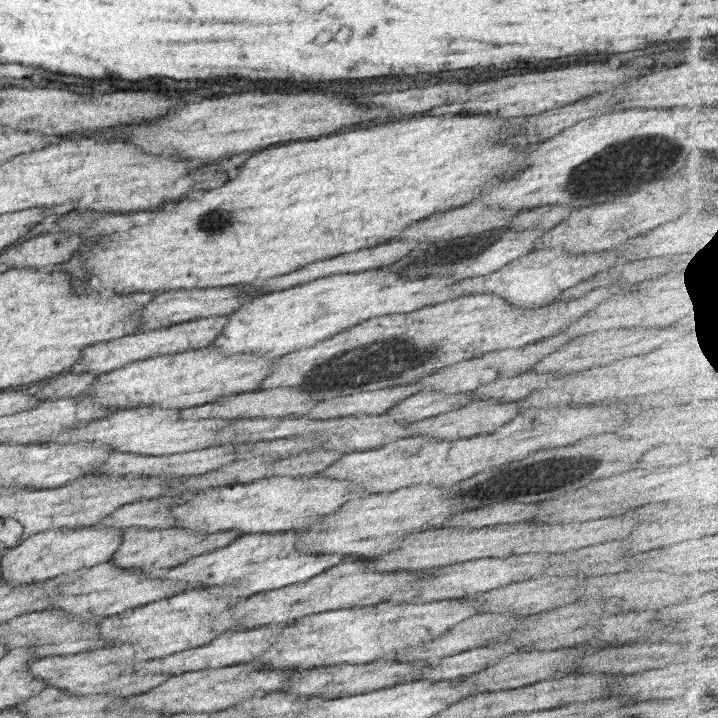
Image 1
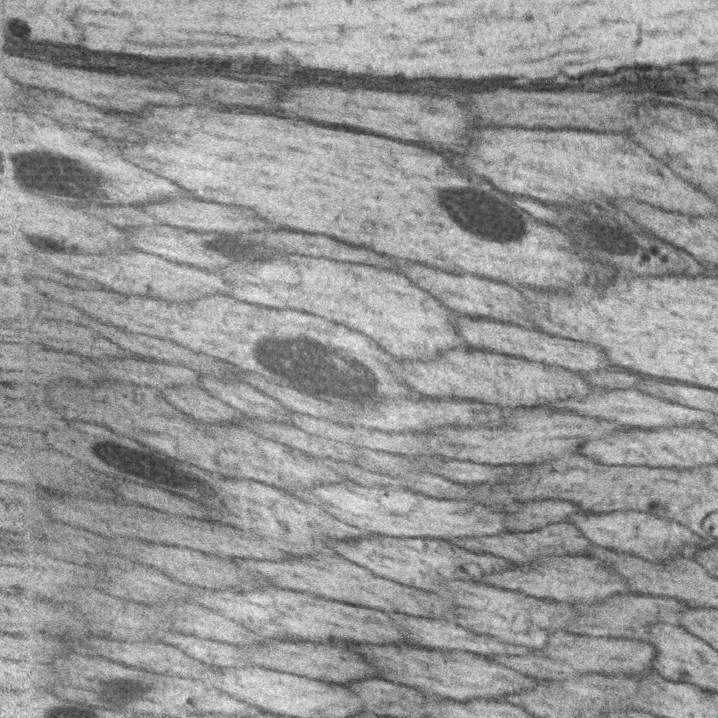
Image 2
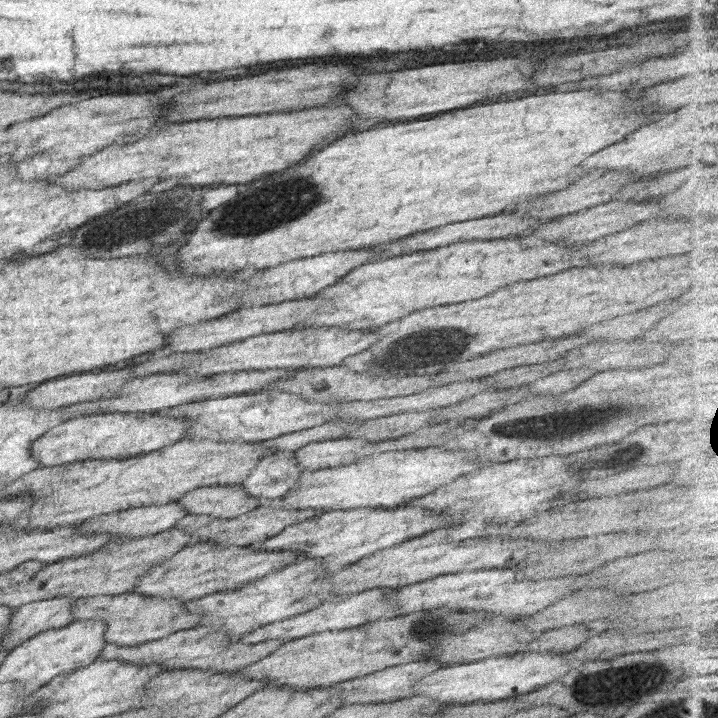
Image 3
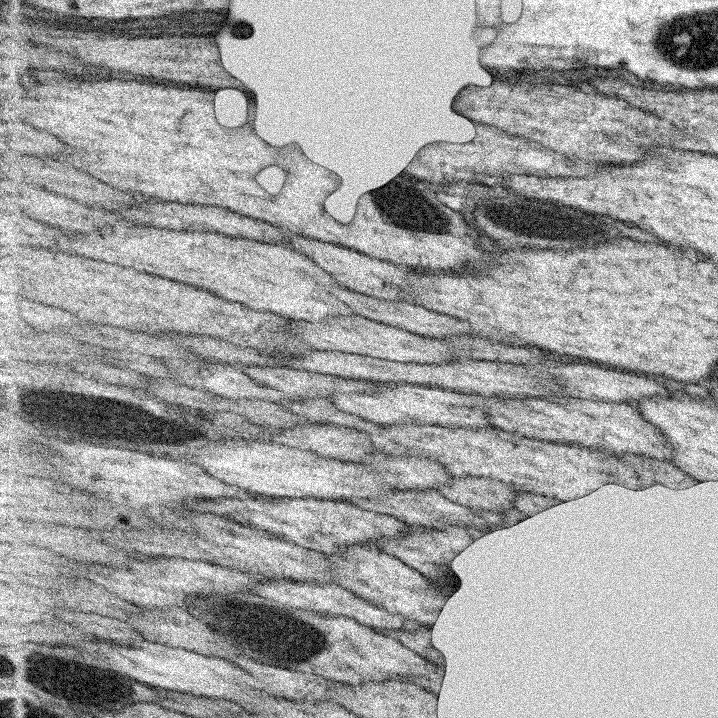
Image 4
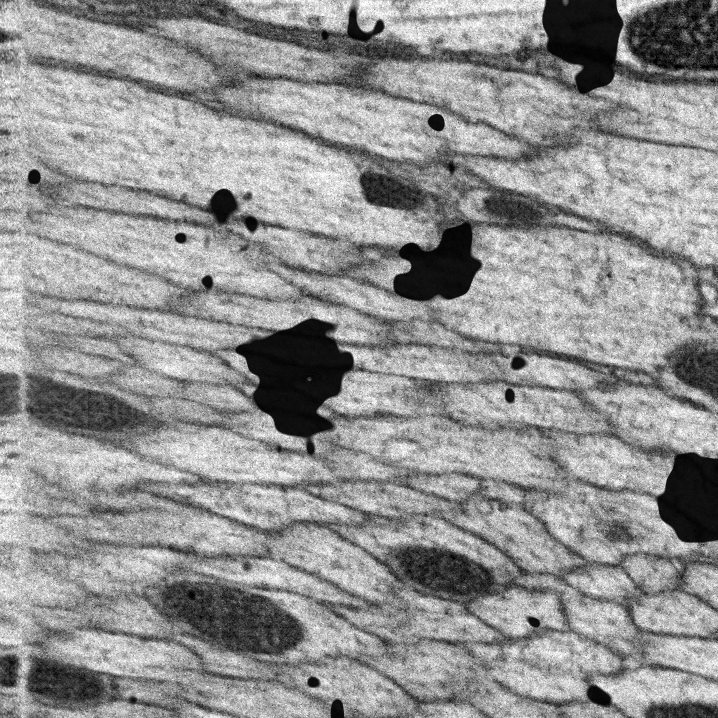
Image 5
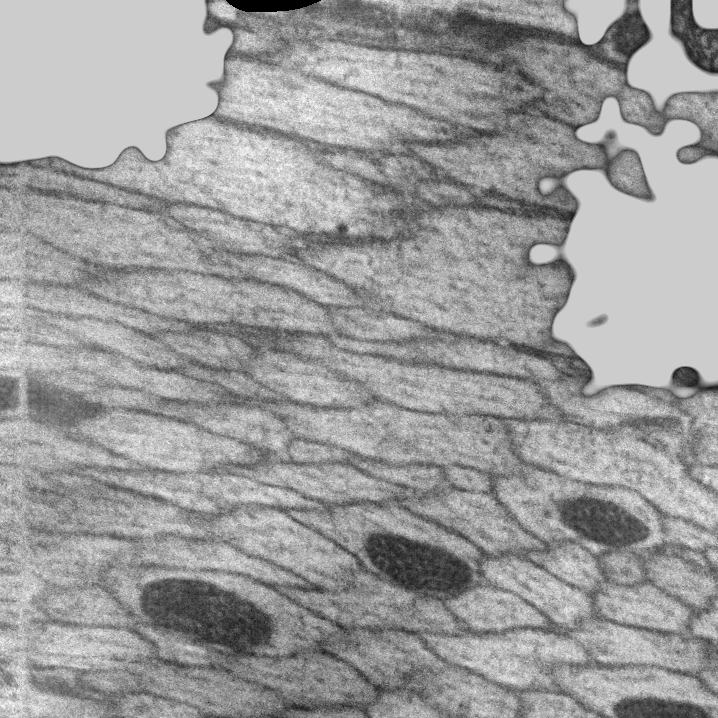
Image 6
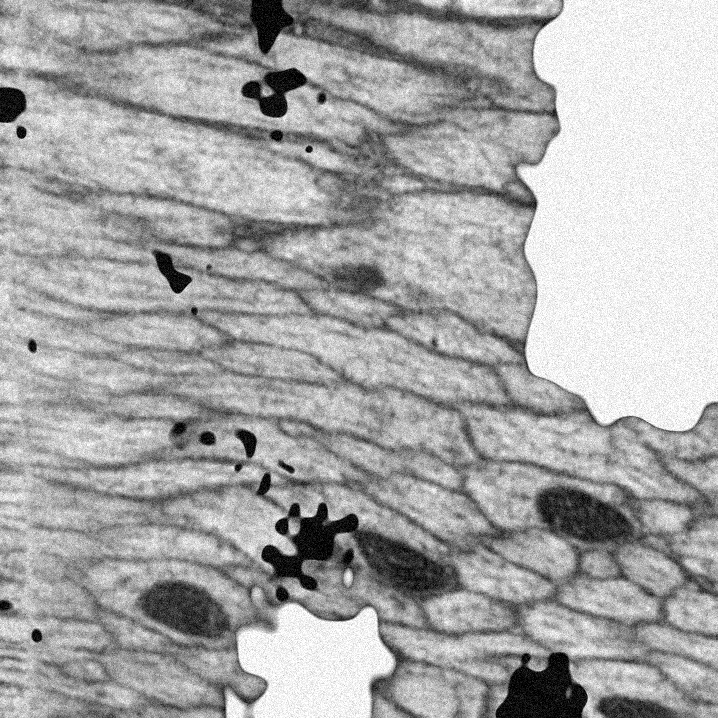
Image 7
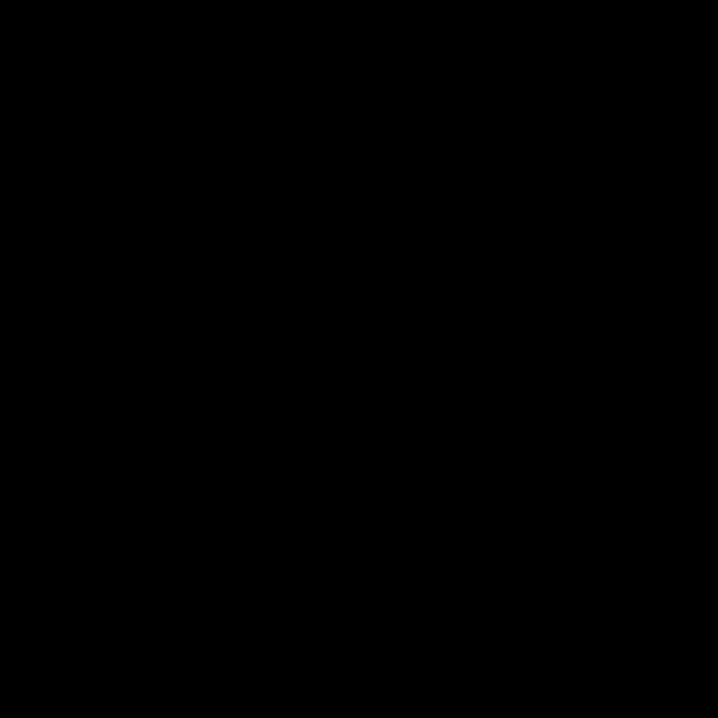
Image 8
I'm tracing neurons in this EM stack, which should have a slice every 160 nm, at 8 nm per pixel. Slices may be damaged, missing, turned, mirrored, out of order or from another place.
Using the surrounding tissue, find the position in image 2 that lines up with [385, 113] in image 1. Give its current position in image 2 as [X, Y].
[351, 120]

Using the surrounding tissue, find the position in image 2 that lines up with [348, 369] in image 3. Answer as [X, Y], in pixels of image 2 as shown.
[368, 385]

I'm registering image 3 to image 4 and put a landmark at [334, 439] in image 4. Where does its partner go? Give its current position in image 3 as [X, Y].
[378, 440]

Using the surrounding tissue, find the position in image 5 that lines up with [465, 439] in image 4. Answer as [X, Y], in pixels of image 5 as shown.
[466, 442]

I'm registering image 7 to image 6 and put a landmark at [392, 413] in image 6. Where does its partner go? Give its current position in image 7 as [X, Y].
[398, 409]

